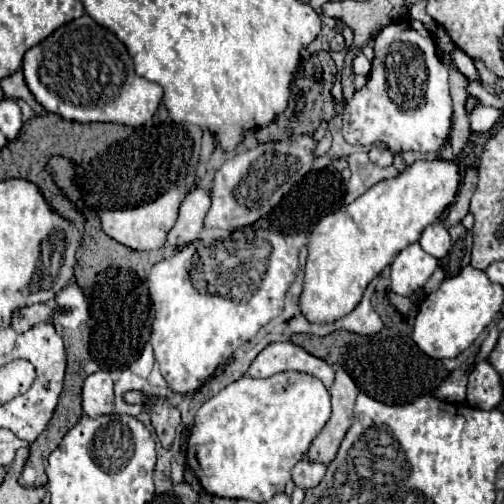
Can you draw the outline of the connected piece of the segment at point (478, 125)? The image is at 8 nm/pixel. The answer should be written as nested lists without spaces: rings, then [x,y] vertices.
[[[481,104],[479,108],[475,108],[475,110],[469,112],[471,130],[473,132],[489,132],[495,126],[495,122],[499,120],[499,116],[501,116],[501,110]]]

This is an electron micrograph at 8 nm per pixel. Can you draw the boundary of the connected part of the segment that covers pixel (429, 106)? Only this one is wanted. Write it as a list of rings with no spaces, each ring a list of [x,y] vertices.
[[[405,20],[385,26],[375,38],[373,72],[367,84],[355,92],[343,110],[343,138],[349,144],[385,144],[393,154],[399,152],[439,152],[451,134],[453,102],[449,96],[447,66],[441,62],[433,34],[419,20]]]

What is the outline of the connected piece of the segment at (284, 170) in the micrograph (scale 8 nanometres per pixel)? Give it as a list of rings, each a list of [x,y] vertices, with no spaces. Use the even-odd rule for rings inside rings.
[[[301,134],[295,138],[285,138],[279,142],[259,144],[257,148],[245,150],[231,160],[227,160],[215,174],[211,186],[211,210],[205,218],[205,228],[221,228],[235,230],[239,226],[247,226],[257,222],[261,216],[271,212],[273,206],[291,190],[295,182],[299,182],[313,166],[317,142],[309,134]]]

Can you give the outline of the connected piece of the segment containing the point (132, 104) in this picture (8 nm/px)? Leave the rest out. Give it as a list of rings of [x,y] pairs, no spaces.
[[[83,14],[33,46],[23,60],[23,74],[35,100],[47,110],[75,122],[117,122],[143,126],[163,100],[163,88],[135,74],[125,44]]]

